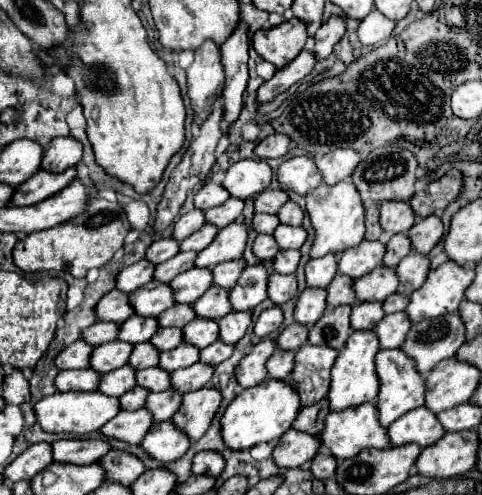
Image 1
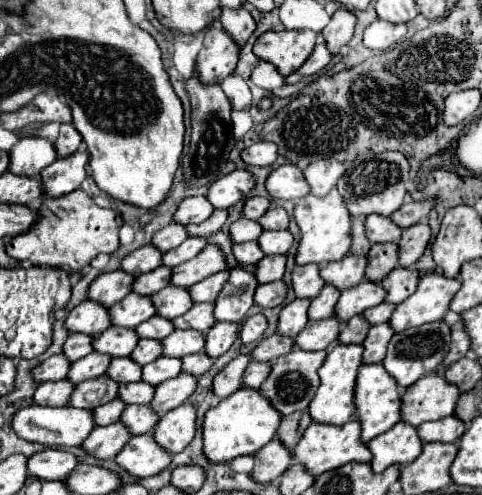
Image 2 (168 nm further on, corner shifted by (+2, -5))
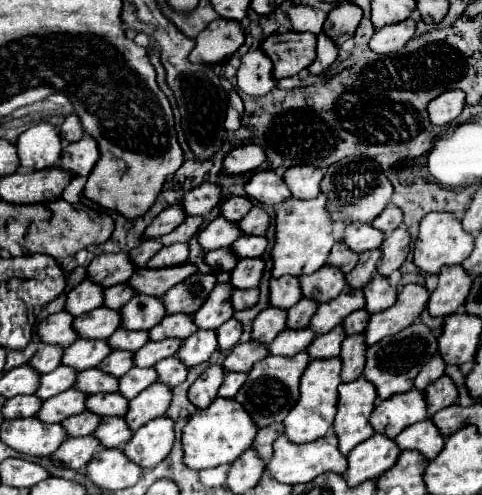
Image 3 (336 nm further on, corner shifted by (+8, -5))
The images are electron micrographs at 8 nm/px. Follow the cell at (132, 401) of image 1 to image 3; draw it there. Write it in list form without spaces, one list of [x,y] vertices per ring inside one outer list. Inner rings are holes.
[[[84,410],[72,418],[66,418],[62,422],[62,426],[66,428],[68,436],[88,436],[92,434],[92,430],[96,430],[96,426],[100,424],[100,416],[98,414],[92,414],[90,410]]]

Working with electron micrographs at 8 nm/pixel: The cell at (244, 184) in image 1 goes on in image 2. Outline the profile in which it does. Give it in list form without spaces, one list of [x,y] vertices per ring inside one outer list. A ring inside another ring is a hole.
[[[234,170],[232,174],[226,174],[210,184],[206,198],[214,208],[230,208],[236,202],[250,196],[250,190],[254,188],[254,178],[246,170]]]

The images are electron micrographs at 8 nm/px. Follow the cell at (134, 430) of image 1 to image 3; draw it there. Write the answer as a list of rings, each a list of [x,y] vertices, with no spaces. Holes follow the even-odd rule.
[[[84,436],[84,438],[68,438],[54,454],[52,460],[62,462],[66,468],[72,470],[82,470],[100,450],[100,444],[96,442],[94,436]]]

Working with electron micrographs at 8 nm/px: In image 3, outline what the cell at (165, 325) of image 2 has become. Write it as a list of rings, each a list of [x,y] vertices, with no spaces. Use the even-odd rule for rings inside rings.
[[[116,330],[110,338],[108,338],[108,344],[114,348],[114,350],[132,350],[136,352],[138,348],[142,348],[144,344],[148,342],[148,332],[146,330]]]

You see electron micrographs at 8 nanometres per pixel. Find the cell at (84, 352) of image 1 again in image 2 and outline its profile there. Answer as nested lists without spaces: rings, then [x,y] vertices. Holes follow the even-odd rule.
[[[56,354],[56,356],[50,356],[48,360],[44,360],[42,364],[38,364],[32,370],[32,378],[38,384],[64,380],[66,374],[68,374],[68,368],[70,368],[70,364],[66,362],[66,358],[62,358],[62,354]]]

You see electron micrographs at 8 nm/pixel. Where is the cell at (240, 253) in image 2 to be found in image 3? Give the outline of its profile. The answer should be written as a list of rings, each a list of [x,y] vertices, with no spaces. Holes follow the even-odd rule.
[[[216,248],[206,252],[206,262],[216,268],[216,270],[234,270],[238,258],[236,254],[232,254],[232,248]]]

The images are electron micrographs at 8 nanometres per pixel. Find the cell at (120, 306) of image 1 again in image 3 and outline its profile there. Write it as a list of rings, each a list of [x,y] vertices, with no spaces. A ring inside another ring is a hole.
[[[58,312],[48,316],[46,320],[42,320],[36,328],[40,340],[44,344],[60,344],[60,346],[70,346],[72,342],[76,342],[78,334],[76,330],[72,330],[72,314],[68,312]]]

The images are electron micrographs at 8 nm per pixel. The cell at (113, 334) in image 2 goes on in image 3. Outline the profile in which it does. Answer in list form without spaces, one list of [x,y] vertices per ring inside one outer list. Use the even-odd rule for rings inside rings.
[[[78,338],[74,344],[70,344],[64,350],[62,364],[72,366],[76,370],[88,370],[88,368],[98,366],[108,354],[112,354],[112,348],[108,346],[106,340],[92,342],[92,340]]]

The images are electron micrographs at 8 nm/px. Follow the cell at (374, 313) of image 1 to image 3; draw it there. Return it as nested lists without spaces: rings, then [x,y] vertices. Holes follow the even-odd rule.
[[[340,324],[330,332],[316,336],[306,352],[310,354],[310,358],[334,358],[340,354],[340,346],[344,338],[346,338],[346,332],[344,332],[344,326]]]

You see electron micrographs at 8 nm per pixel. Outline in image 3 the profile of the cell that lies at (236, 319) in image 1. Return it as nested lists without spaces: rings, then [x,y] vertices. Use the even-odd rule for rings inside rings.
[[[196,330],[190,338],[186,338],[178,350],[178,358],[186,366],[196,366],[206,362],[212,352],[218,350],[216,346],[216,332],[214,330]]]

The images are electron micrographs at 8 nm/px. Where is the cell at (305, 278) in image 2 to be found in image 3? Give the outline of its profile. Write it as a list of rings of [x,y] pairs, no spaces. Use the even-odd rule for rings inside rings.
[[[284,276],[284,278],[272,278],[270,280],[270,304],[280,308],[292,308],[300,294],[300,280],[296,276]]]

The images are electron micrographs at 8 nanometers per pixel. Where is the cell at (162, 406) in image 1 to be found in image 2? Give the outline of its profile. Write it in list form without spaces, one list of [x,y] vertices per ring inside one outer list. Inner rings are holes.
[[[126,406],[120,422],[128,428],[130,434],[138,436],[138,434],[148,434],[150,430],[154,430],[154,422],[160,418],[160,414],[154,414],[154,410],[150,410],[150,406]]]

